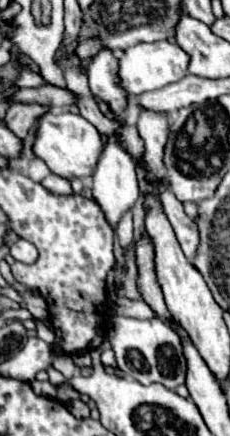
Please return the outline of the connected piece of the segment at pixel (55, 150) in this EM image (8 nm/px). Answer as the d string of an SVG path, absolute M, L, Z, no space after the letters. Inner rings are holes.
M46 113L38 121L38 135L34 139L34 153L48 165L48 169L64 179L86 179L94 173L98 157L102 153L102 137L98 129L82 119L82 115L74 113L62 113L62 115L52 115Z

